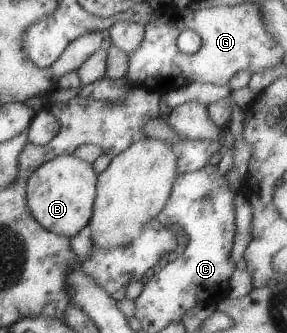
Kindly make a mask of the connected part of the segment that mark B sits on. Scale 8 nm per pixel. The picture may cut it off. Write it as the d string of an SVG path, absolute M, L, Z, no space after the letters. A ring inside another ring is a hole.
M72 154L43 163L27 183L27 206L32 217L56 235L74 237L92 219L97 179L98 174L92 164Z

